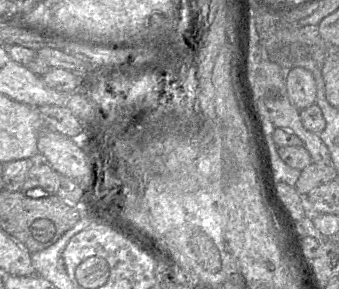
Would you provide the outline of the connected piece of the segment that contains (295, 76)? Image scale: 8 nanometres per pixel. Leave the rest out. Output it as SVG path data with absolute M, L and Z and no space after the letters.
M293 67L287 70L285 84L289 99L298 110L316 104L316 82L309 70L303 67Z

